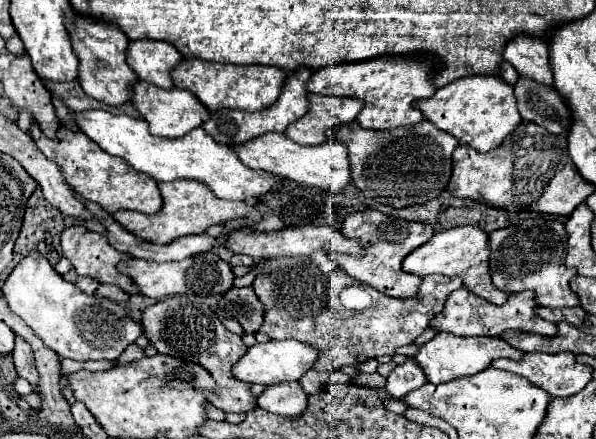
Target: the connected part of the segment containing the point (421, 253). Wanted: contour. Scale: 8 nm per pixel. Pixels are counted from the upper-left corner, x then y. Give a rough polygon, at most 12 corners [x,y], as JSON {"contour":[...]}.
{"contour":[[436,233],[402,263],[406,273],[458,275],[472,293],[508,299],[488,273],[486,233]]}

